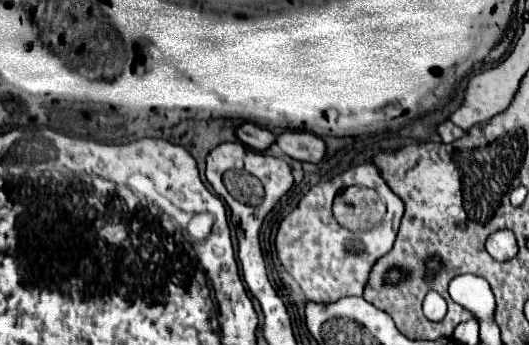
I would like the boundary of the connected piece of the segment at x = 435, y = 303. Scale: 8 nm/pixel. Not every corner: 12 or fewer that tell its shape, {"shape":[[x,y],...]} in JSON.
{"shape":[[435,290],[427,292],[425,312],[429,320],[435,318],[435,310],[445,312],[445,300]]}

